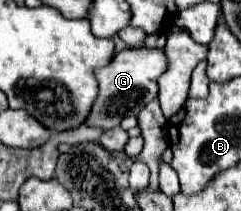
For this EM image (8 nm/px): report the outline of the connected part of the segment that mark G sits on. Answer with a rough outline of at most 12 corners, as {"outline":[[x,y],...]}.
{"outline":[[164,49],[118,51],[96,69],[88,127],[112,129],[158,93]]}

